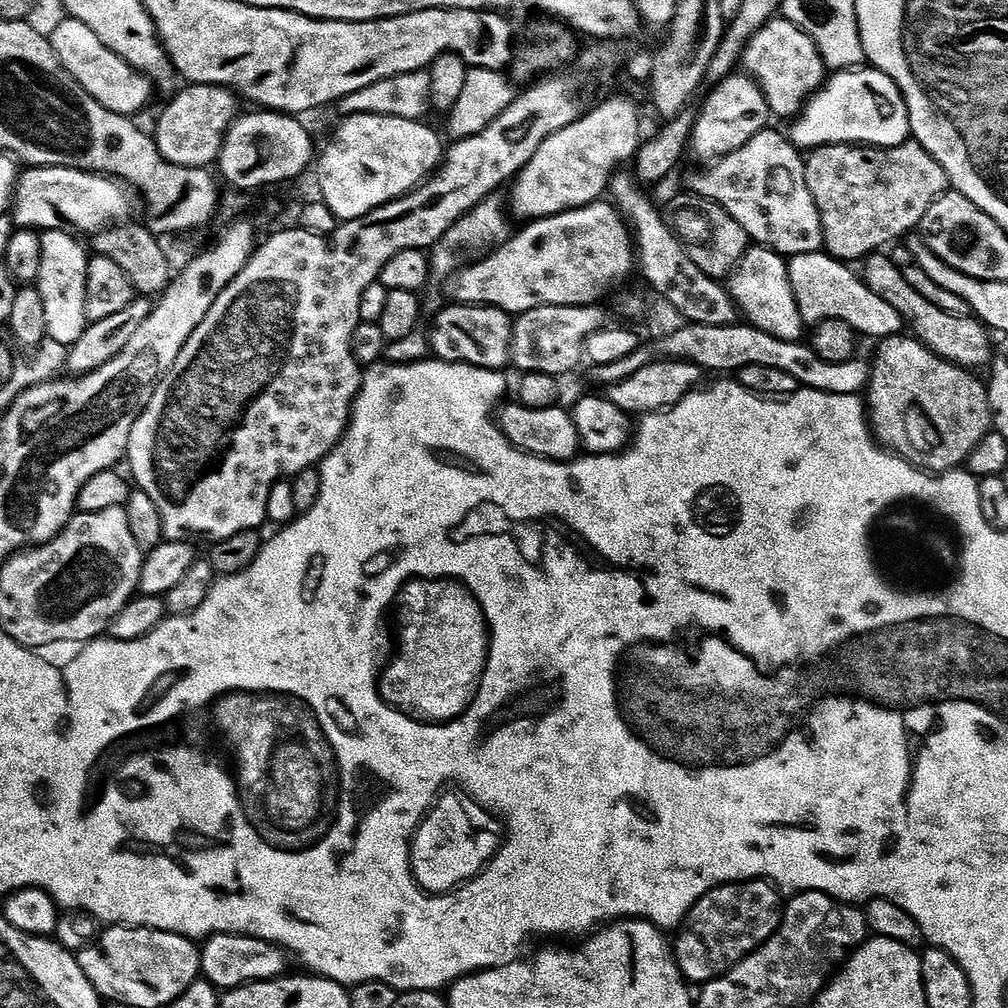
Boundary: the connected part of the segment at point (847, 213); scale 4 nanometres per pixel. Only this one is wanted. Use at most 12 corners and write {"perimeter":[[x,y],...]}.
{"perimeter":[[915,140],[813,149],[825,251],[861,261],[950,188]]}

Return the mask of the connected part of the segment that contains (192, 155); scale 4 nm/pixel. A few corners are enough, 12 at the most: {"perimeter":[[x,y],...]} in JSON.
{"perimeter":[[194,84],[169,99],[154,139],[170,162],[219,161],[237,97]]}

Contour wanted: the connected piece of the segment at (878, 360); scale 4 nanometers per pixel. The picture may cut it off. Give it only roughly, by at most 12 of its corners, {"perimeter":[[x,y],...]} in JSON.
{"perimeter":[[915,335],[881,339],[866,415],[887,451],[959,469],[988,386]]}

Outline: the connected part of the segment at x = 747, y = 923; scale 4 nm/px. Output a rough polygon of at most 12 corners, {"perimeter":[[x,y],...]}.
{"perimeter":[[765,879],[710,890],[674,940],[692,986],[741,964],[779,928]]}

